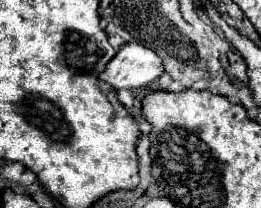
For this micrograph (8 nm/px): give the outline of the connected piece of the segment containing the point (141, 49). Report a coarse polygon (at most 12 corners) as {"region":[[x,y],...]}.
{"region":[[125,43],[101,79],[137,89],[163,73],[163,61],[141,43]]}

